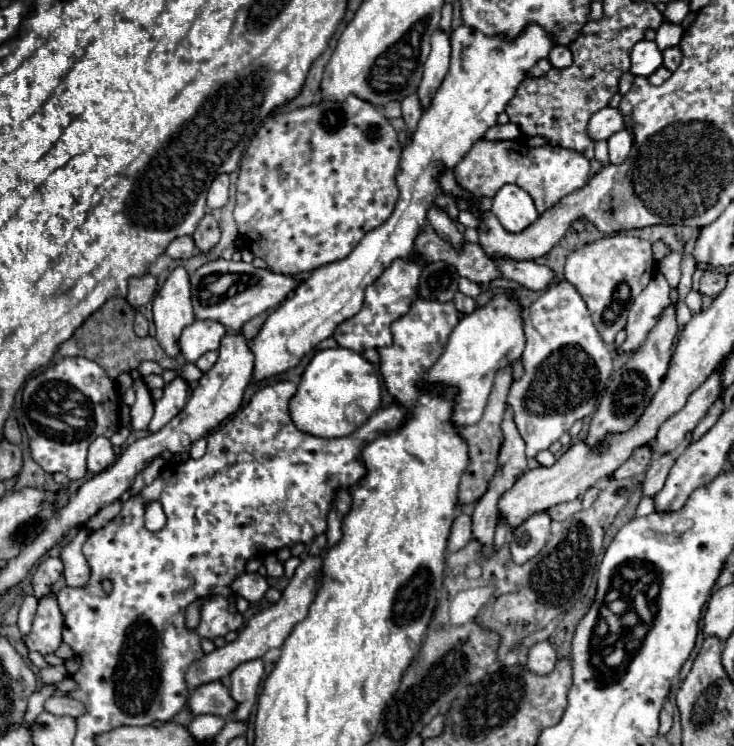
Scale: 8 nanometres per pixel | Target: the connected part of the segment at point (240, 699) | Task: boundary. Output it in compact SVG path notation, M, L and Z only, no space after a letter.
M256 658L250 662L242 662L242 666L236 666L228 676L230 694L238 704L234 710L236 720L246 720L252 706L256 704L256 694L258 694L262 674L264 674L264 664L260 658Z

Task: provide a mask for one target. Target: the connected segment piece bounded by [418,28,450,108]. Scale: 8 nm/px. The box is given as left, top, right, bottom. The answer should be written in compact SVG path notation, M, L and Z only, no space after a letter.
M436 30L432 34L432 52L424 64L424 76L418 88L418 98L422 102L422 108L428 108L434 92L438 90L440 82L444 80L450 64L450 32L446 30Z

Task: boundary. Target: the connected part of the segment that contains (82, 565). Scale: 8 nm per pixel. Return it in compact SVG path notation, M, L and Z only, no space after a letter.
M82 528L72 540L70 544L64 546L60 558L64 562L64 576L66 576L66 584L72 588L82 588L86 586L86 582L90 580L90 568L88 562L82 554L82 542L86 540L86 536L90 534L88 528Z

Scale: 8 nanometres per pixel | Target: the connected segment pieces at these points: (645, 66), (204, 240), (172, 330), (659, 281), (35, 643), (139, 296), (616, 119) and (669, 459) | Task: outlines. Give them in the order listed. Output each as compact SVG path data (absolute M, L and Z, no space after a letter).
M652 40L636 42L632 48L632 68L634 76L650 76L656 68L662 66L662 50Z
M206 214L202 218L202 222L198 224L196 232L192 234L192 238L194 238L200 254L208 254L220 240L220 230L218 230L216 218L212 214Z
M176 268L168 276L166 284L158 290L152 306L154 306L152 310L156 324L156 340L170 358L178 358L180 356L178 338L182 330L196 320L190 302L188 272L184 268Z
M656 274L630 308L628 324L626 324L628 336L624 344L618 348L618 354L634 352L646 340L646 334L652 330L652 326L658 320L658 314L670 302L668 292L670 292L670 284L662 274Z
M50 592L38 600L38 610L36 610L30 632L24 636L24 644L28 646L30 652L40 652L42 656L54 654L56 648L62 644L62 612L58 610L58 600L56 600L54 592Z
M146 274L146 276L142 276L142 278L132 278L132 280L130 280L130 286L128 286L128 296L126 296L126 300L128 300L134 308L144 306L144 304L148 304L148 302L154 298L156 288L158 288L158 280L156 280L156 276L152 276L152 274Z
M606 106L598 114L594 114L594 118L590 118L588 134L594 140L608 140L612 134L616 134L618 130L624 130L624 128L626 126L624 126L622 112L618 108Z
M656 454L652 462L646 468L646 478L642 484L644 496L654 496L666 482L666 476L670 468L674 466L674 456L672 454Z

